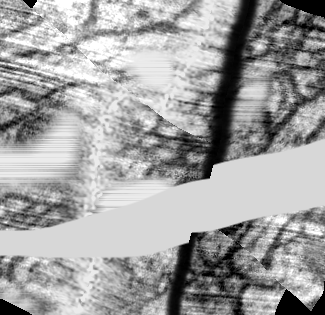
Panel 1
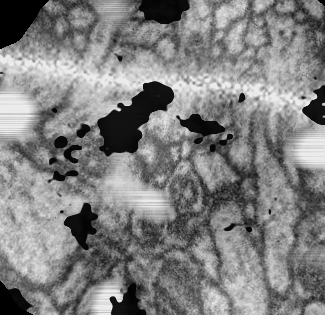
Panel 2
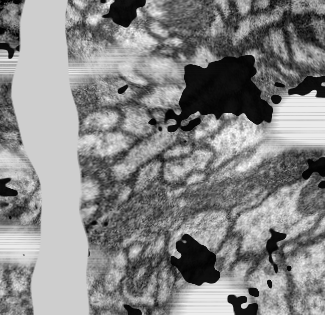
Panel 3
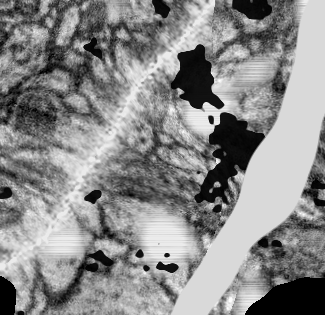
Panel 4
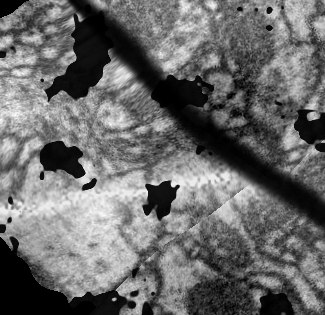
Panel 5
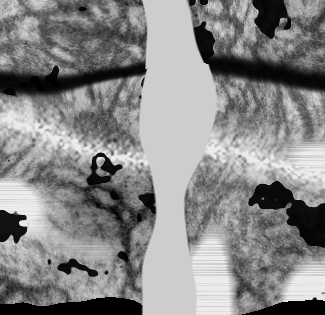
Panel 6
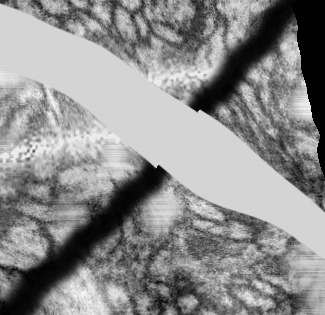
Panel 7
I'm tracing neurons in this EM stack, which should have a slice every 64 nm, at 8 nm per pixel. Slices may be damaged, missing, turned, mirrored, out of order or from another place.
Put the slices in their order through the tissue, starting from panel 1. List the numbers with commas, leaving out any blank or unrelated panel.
1, 2, 7, 6, 4, 5, 3

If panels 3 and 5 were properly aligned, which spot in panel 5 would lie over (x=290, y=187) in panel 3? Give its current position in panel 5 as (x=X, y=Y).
(x=203, y=267)

